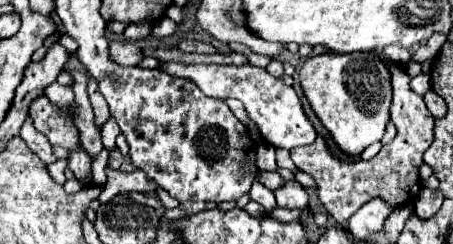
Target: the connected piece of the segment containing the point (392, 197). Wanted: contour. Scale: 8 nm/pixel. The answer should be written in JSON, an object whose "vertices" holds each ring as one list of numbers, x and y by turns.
{"vertices":[[377,52,377,56,389,64,391,72,391,88,393,88,393,98,395,102,391,104,391,122,397,126,397,136,391,144,383,146,381,152,365,162,365,160,355,160,355,162,341,162,331,156,331,152,325,146,323,138,317,138,309,146,293,148,291,150,291,160,295,166,303,172,307,172,315,184,317,184,317,194,321,204,327,208,327,212,339,222,345,224,355,210,373,200,373,198,383,198,391,206,403,206,411,204,417,194,421,192,421,182,419,182,419,166,423,164,423,152,429,148,433,142,433,116,429,114,425,102,421,96,417,96,409,82,411,76,401,68,399,64,393,64,383,52]]}

